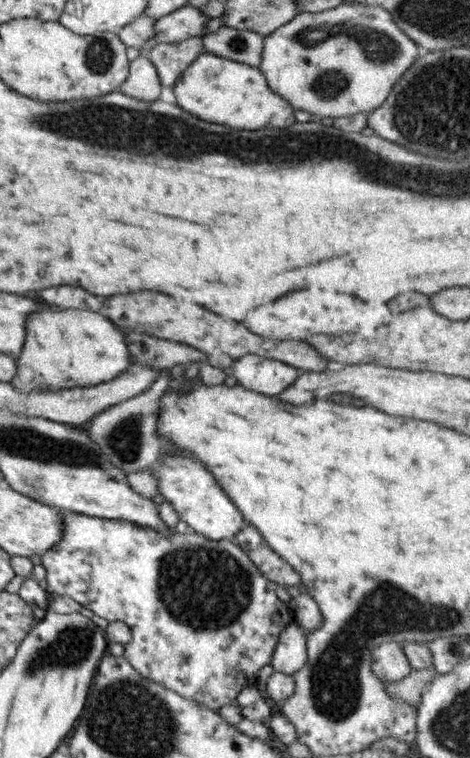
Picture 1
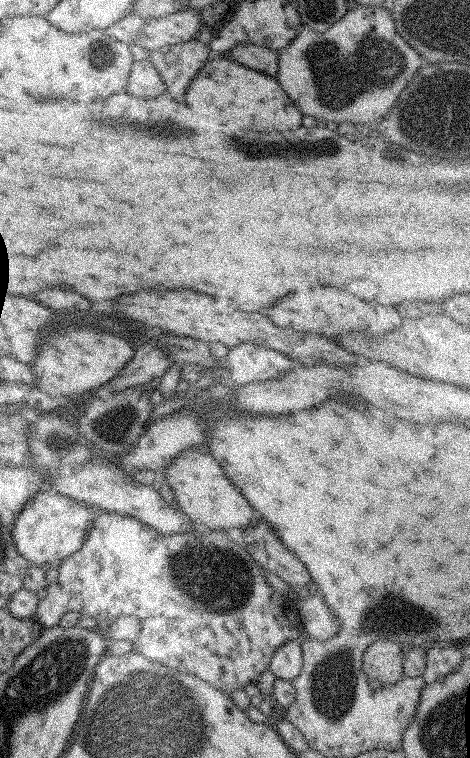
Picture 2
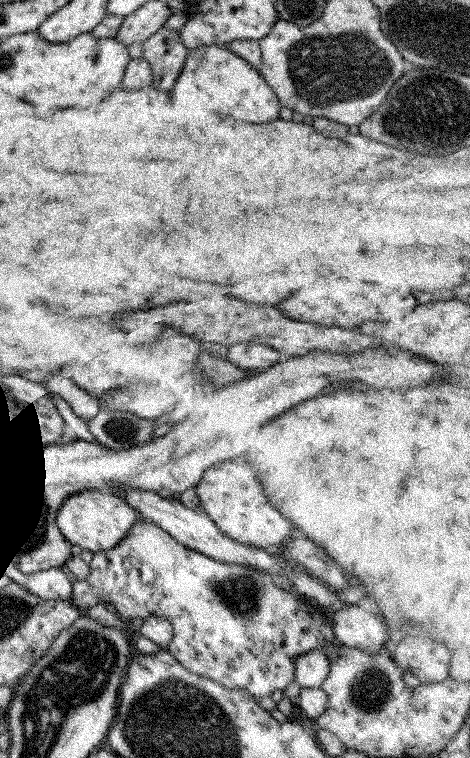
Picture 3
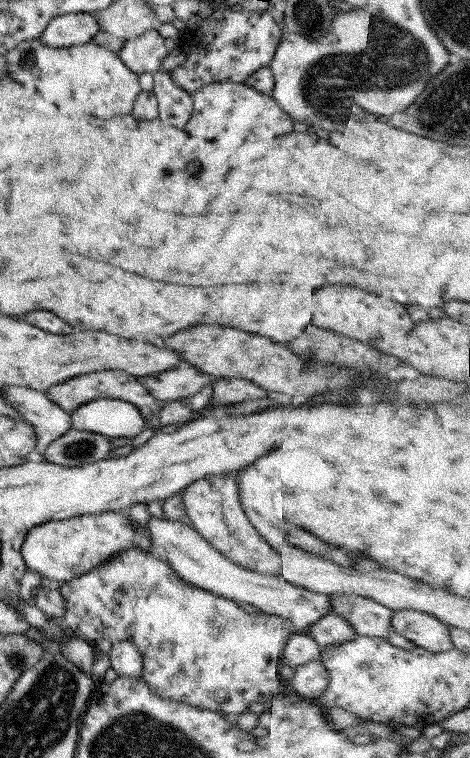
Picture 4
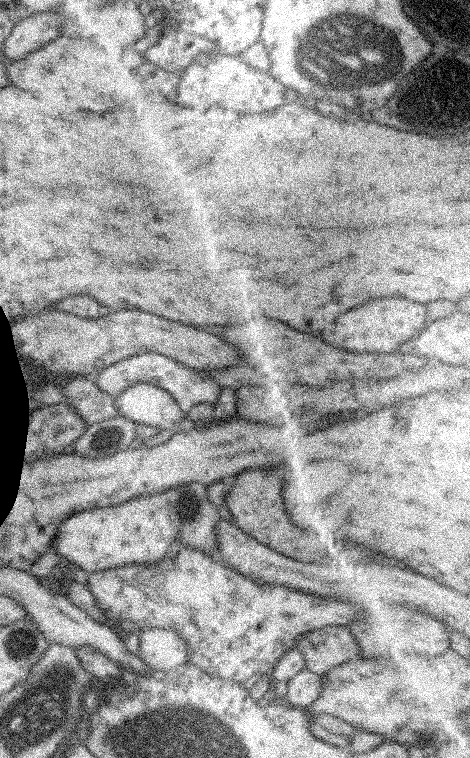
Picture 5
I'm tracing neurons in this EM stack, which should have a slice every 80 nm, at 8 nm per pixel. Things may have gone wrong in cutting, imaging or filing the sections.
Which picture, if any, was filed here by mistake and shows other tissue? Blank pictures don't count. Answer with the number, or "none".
none

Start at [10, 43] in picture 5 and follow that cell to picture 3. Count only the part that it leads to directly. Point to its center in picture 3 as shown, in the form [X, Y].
[88, 8]

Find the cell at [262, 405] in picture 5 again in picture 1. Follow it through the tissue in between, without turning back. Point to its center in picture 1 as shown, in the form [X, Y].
[265, 376]

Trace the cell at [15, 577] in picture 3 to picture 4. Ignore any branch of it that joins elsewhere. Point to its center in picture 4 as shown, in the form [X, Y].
[0, 615]

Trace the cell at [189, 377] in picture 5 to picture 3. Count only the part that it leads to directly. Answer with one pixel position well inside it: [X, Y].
[103, 371]

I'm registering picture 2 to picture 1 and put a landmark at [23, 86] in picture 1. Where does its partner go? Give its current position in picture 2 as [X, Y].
[15, 82]

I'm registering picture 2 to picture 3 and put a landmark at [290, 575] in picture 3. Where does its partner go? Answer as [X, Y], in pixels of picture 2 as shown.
[269, 570]

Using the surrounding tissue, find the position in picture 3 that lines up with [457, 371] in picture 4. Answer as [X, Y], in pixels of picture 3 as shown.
[462, 358]

